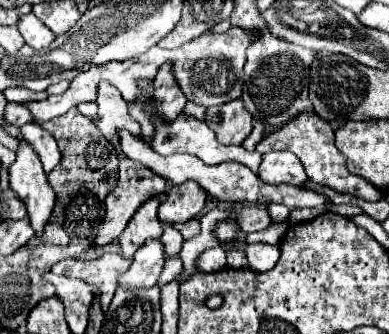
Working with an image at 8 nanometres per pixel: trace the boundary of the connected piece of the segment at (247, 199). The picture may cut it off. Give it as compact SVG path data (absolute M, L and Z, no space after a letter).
M120 131L120 145L122 145L122 155L130 161L138 161L144 167L148 167L150 171L154 171L156 175L164 177L170 185L180 185L188 179L196 181L206 193L210 193L212 197L220 199L220 201L238 201L238 203L284 203L288 207L320 207L324 205L328 199L324 193L316 193L298 185L268 185L264 181L258 179L256 173L252 173L248 167L244 167L242 163L236 161L224 161L218 165L206 165L200 159L186 155L186 153L176 153L170 157L162 157L158 155L154 149L150 149L144 141L140 141L138 137L130 135L128 131Z

